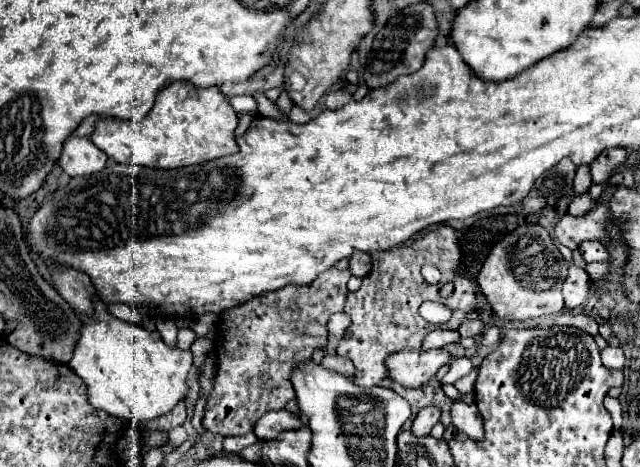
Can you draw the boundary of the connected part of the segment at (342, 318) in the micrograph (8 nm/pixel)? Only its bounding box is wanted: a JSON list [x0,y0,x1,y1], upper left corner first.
[325,312,350,356]

